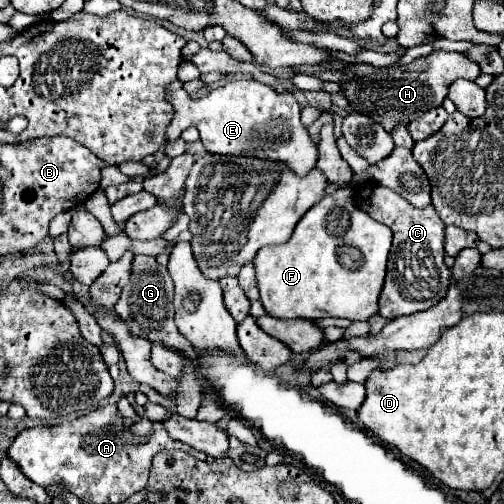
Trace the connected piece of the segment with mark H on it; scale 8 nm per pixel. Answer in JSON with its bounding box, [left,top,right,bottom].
[340,50,480,130]

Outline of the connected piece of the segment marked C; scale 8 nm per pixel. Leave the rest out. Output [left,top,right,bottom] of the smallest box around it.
[354,184,450,320]

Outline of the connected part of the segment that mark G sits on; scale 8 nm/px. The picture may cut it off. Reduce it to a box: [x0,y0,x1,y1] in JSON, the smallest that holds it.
[116,256,194,360]

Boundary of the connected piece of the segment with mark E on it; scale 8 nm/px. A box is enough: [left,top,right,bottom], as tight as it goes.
[166,80,318,176]

